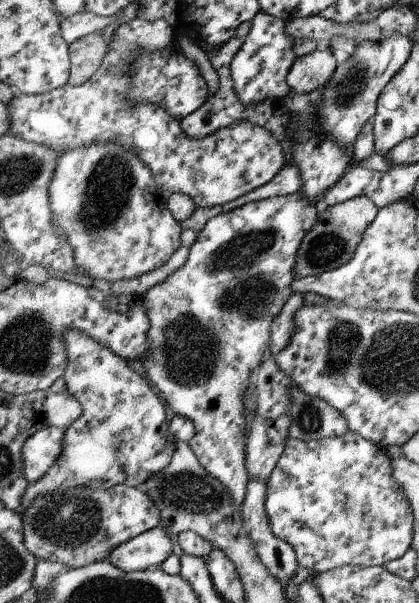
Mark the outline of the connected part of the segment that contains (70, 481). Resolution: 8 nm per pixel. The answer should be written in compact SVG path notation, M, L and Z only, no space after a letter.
M72 326L66 334L66 346L70 366L64 380L68 382L69 392L80 399L84 414L67 429L66 448L56 466L40 478L40 482L28 488L22 502L24 510L28 510L40 496L57 490L81 486L102 490L120 484L135 487L152 478L152 474L160 474L172 462L176 450L174 435L168 430L164 404L126 360L84 330Z

